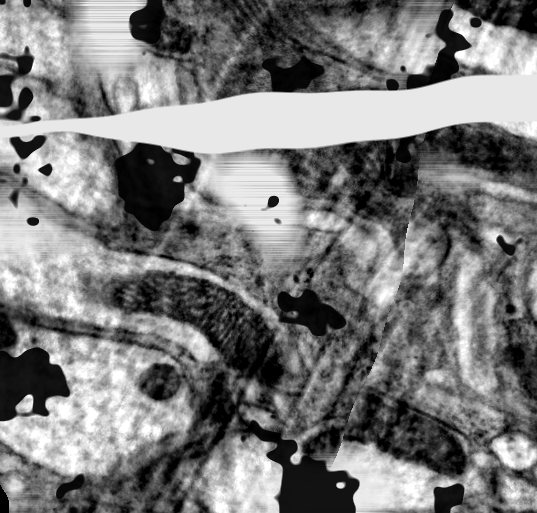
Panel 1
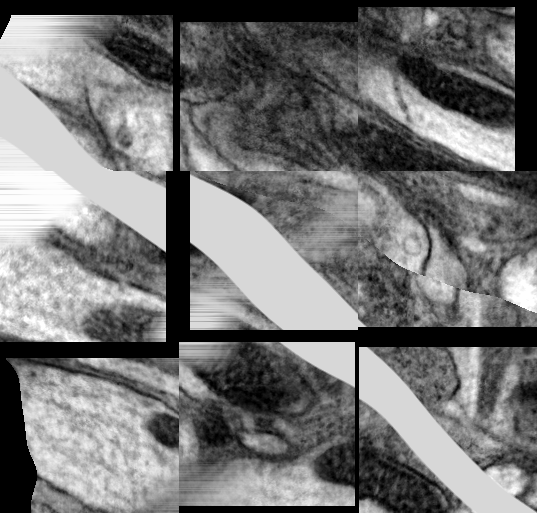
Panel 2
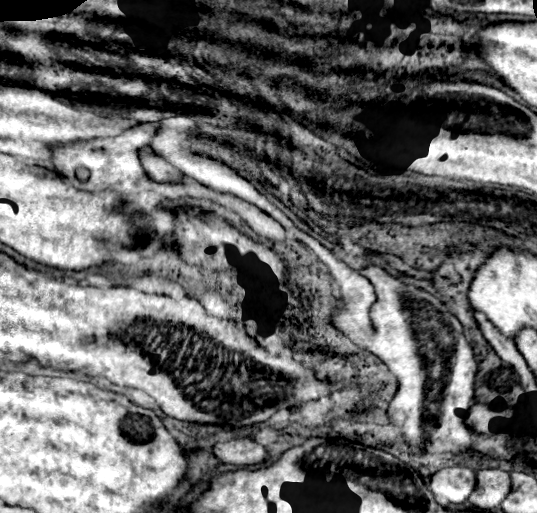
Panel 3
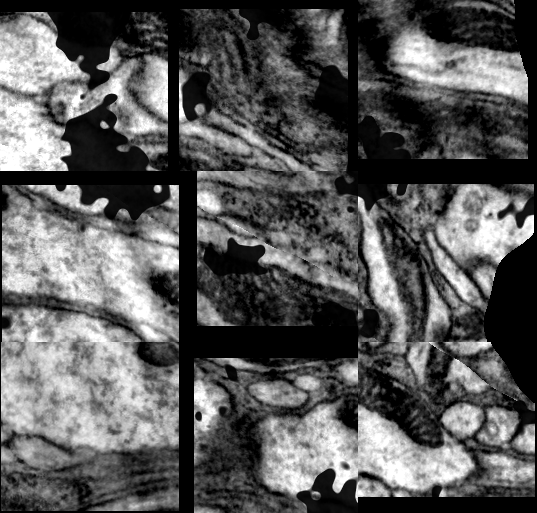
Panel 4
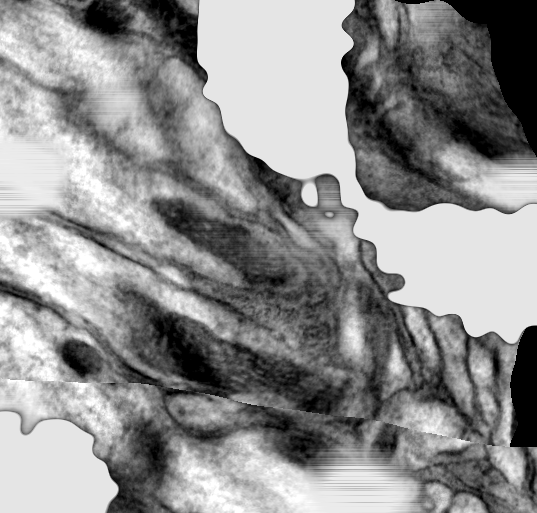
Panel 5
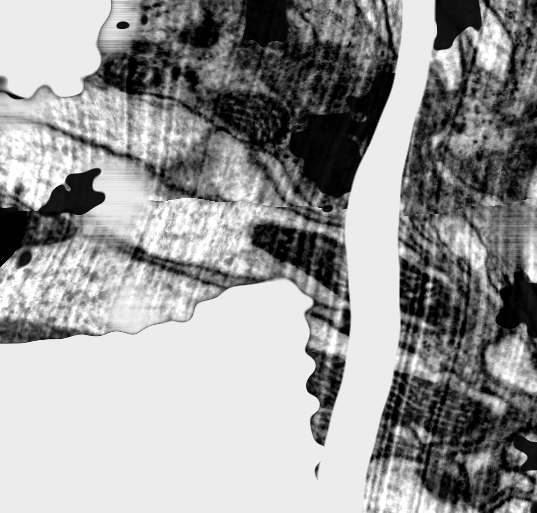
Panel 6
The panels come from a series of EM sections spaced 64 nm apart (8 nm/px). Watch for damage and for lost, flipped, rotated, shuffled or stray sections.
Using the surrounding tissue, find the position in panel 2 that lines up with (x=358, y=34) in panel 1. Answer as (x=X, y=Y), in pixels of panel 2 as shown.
(x=343, y=64)

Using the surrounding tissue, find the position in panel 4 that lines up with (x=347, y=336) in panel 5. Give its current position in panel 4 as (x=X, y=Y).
(x=382, y=283)

